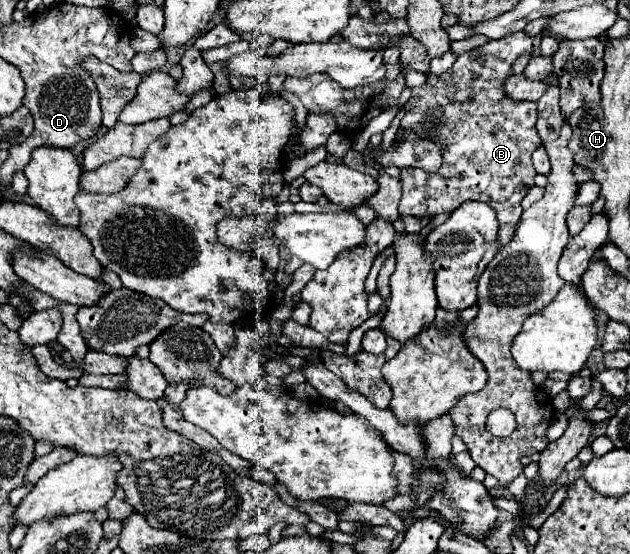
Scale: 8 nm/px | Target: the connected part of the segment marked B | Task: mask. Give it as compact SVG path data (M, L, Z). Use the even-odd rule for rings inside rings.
M517 31L499 41L489 41L479 49L459 55L453 69L449 71L451 75L441 75L441 77L429 75L427 83L423 87L417 87L411 91L411 99L405 103L405 117L401 119L397 139L403 135L401 131L407 131L407 129L421 135L421 139L427 139L427 117L425 115L429 115L429 119L439 121L435 127L431 127L429 133L431 133L433 141L441 143L441 147L443 147L443 165L437 173L419 171L415 177L411 175L409 179L407 179L407 173L401 175L403 197L401 197L399 213L403 217L405 215L425 217L425 215L435 215L435 213L449 213L449 211L457 209L459 203L463 203L463 201L483 201L497 211L497 219L499 219L499 239L497 241L501 245L511 241L511 237L517 229L517 223L521 219L521 213L523 213L521 199L525 197L527 189L533 187L533 179L535 179L535 167L531 161L531 153L537 147L541 147L541 139L535 131L535 121L537 121L535 103L519 103L519 101L507 99L505 91L503 91L503 83L511 75L509 57L515 59L523 51L525 51L525 31ZM457 73L469 73L469 83L465 87L467 91L463 91L461 83L455 81L455 79L461 79L461 75L457 75Z

